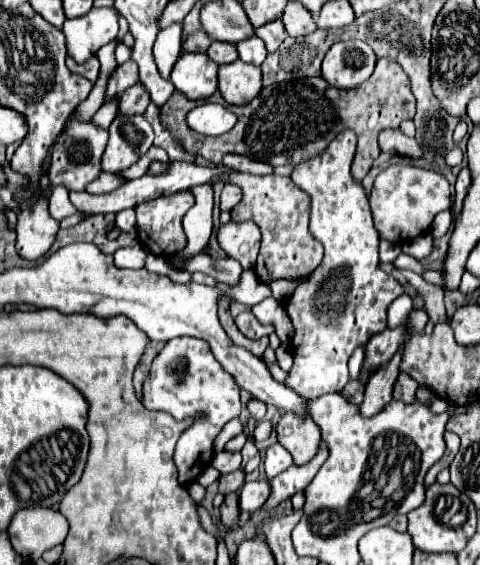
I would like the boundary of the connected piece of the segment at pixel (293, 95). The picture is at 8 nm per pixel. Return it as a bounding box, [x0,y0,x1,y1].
[159,58,415,182]

